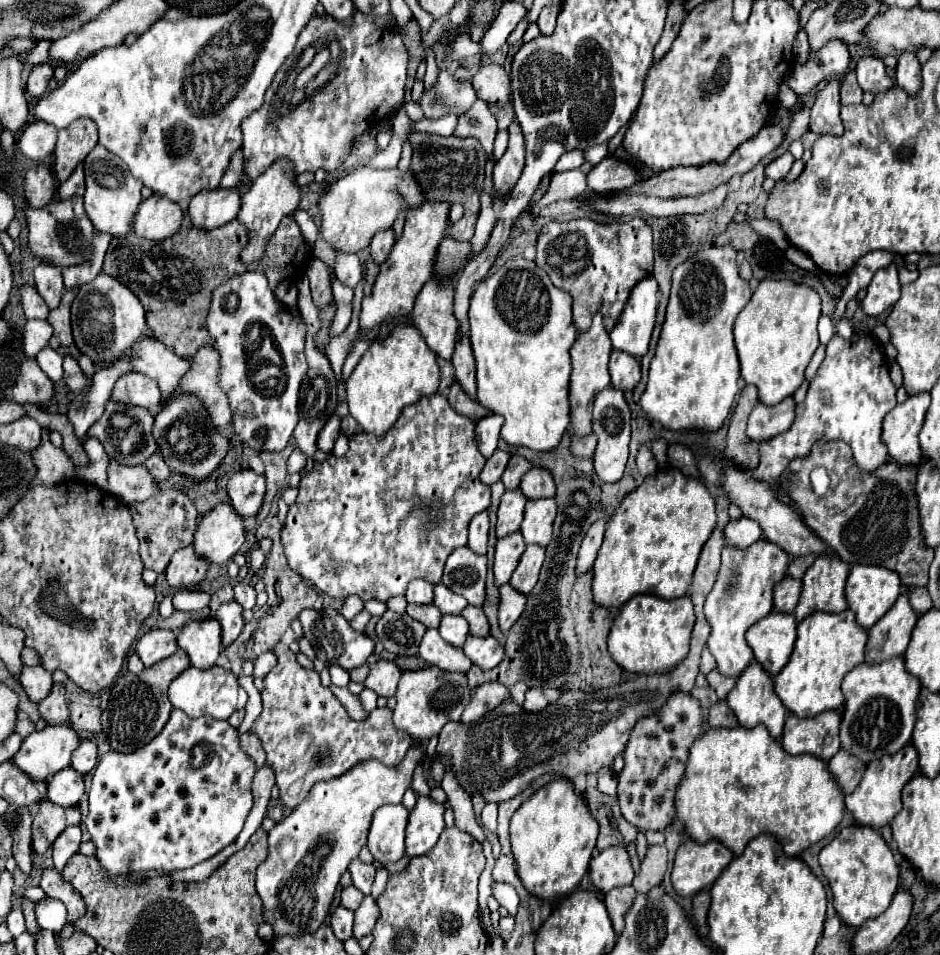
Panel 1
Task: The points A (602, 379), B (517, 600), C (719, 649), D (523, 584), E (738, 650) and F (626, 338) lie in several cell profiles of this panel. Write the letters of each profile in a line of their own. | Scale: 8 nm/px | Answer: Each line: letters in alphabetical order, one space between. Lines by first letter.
A
B
C E
D
F

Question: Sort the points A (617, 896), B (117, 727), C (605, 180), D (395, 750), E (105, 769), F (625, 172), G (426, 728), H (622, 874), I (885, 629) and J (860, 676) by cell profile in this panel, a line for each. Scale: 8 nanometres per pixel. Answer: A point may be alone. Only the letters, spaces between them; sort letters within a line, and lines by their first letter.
A
B
C F
D
E
G
H
I
J

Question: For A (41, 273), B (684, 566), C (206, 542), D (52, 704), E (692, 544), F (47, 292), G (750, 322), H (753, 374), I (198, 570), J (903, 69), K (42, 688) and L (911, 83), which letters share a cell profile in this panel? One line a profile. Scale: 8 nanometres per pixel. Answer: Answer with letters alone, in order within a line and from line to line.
A F
B E
C
D
G H
I
J L
K

